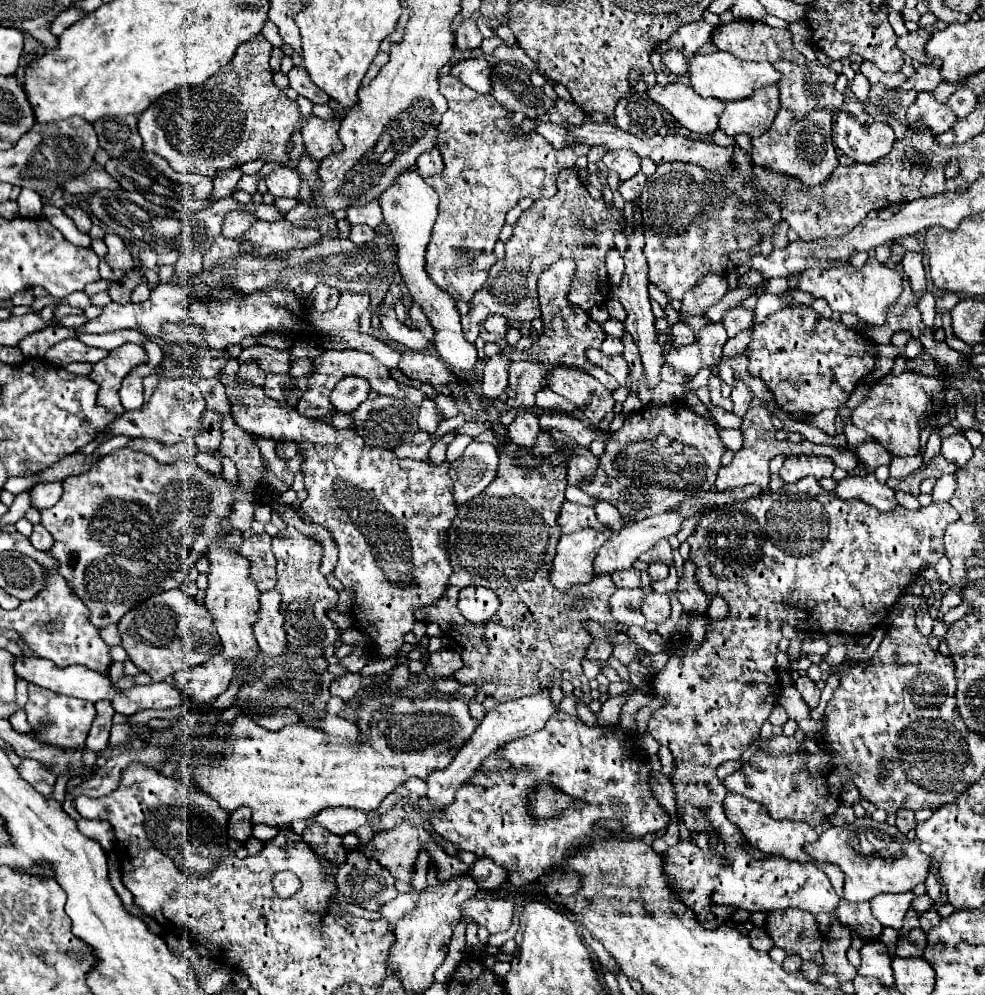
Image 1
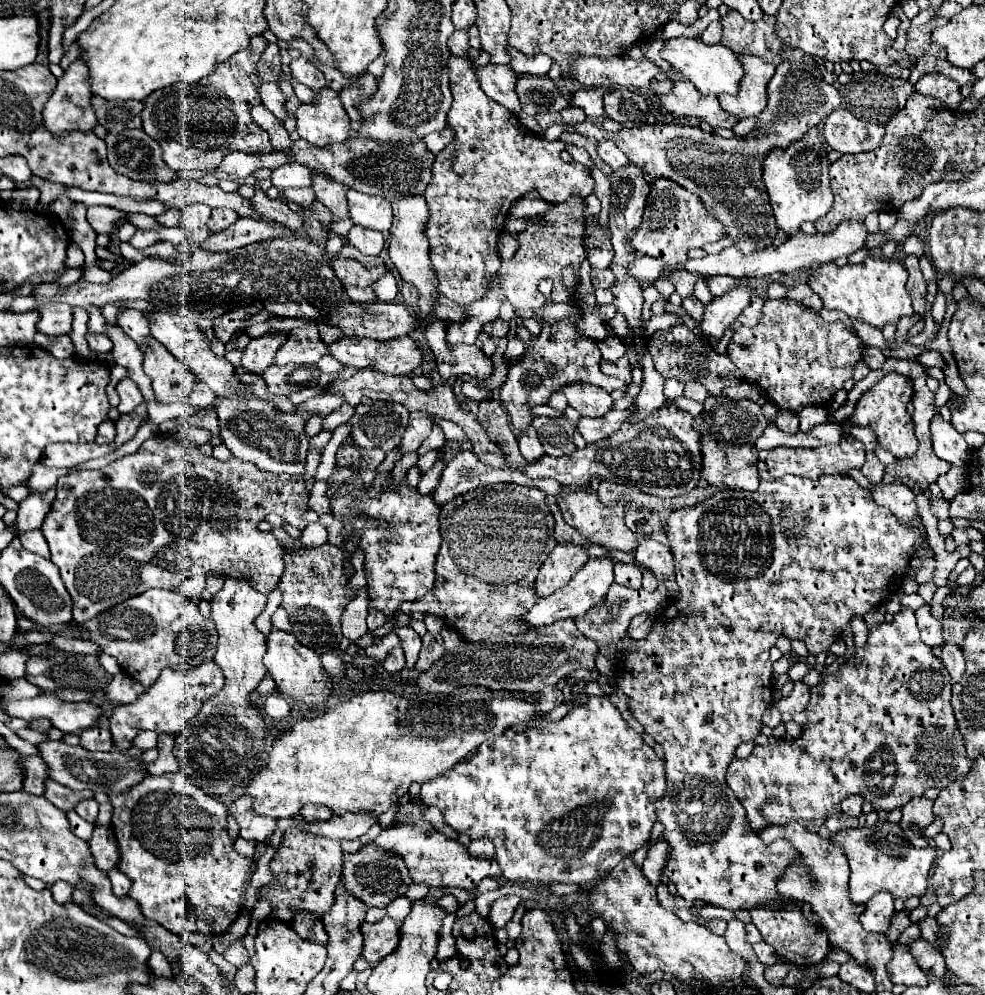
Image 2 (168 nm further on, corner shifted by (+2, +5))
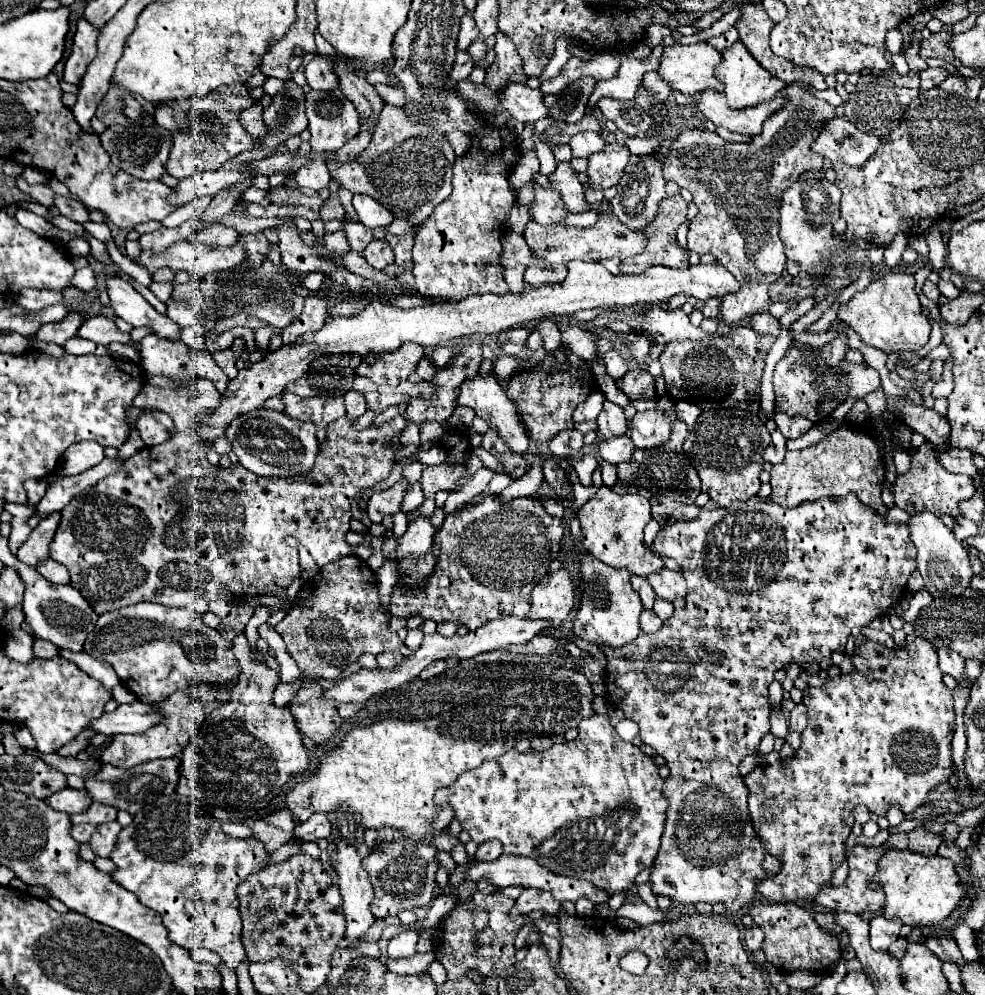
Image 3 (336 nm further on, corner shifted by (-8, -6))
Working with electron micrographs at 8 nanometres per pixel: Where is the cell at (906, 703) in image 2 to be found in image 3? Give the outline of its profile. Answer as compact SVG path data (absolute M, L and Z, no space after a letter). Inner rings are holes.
M908 634L904 646L896 646L896 648L886 648L884 644L866 640L862 642L856 652L854 652L854 666L856 672L850 676L838 676L838 678L830 678L826 684L822 684L820 688L808 688L804 690L804 704L808 708L808 726L802 732L802 744L796 750L794 758L790 762L786 762L786 772L782 774L774 774L772 768L768 768L768 764L760 764L758 768L754 768L748 776L744 776L744 784L750 790L748 796L748 808L750 808L750 816L752 816L752 824L756 828L758 838L762 838L764 848L776 856L778 860L784 862L784 868L780 870L780 876L774 876L772 880L764 880L760 884L760 894L766 896L772 902L802 902L802 900L810 900L814 898L820 888L830 880L832 868L836 864L840 864L840 860L846 858L846 848L844 842L850 834L850 824L852 824L852 810L858 804L868 804L870 812L876 816L886 816L886 812L890 810L890 806L898 806L904 814L916 810L918 806L926 804L926 796L936 790L936 786L950 782L952 778L952 734L954 734L954 708L952 708L952 692L944 686L942 682L942 672L936 664L936 648L924 640L920 634Z

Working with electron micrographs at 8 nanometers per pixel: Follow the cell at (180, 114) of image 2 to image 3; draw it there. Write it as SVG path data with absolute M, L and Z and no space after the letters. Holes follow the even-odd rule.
M234 82L230 86L220 86L208 96L198 100L172 100L170 104L156 106L156 124L172 132L172 150L168 158L168 174L184 180L204 170L218 170L244 150L254 150L256 138L252 138L240 124L240 112L254 106L250 96L250 86Z

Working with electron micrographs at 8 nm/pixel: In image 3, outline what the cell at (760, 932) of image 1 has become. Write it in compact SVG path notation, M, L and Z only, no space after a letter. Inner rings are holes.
M748 928L748 930L744 930L744 946L746 946L750 952L760 950L762 940L764 940L764 932L762 932L760 928Z

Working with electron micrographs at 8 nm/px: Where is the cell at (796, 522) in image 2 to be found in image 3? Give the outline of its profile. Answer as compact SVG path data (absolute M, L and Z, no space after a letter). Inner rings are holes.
M848 494L846 498L822 498L822 500L806 500L798 504L796 508L786 508L772 498L750 498L748 502L736 502L728 508L718 508L712 500L702 508L698 518L676 522L668 528L662 528L654 540L654 548L662 556L674 558L682 566L682 574L688 582L688 594L686 594L686 606L682 610L674 610L674 614L664 622L664 626L654 634L644 634L632 642L620 648L620 652L612 652L612 648L602 648L608 656L608 700L610 704L618 706L628 720L636 722L640 726L640 738L644 744L656 748L656 752L666 760L670 766L670 778L664 786L664 798L668 802L666 812L666 828L662 834L662 848L654 860L654 868L650 874L652 890L654 894L670 896L678 904L724 904L730 914L740 912L742 908L750 906L758 894L758 882L766 878L774 878L782 862L776 860L776 856L770 856L762 842L758 840L750 814L748 814L748 788L744 786L738 764L748 754L758 754L758 744L764 734L770 732L770 702L768 702L768 686L774 682L774 672L778 668L796 663L802 667L810 662L820 664L822 660L828 660L832 652L844 652L846 638L852 634L852 628L862 628L870 624L874 618L884 616L890 612L890 608L900 602L900 598L906 592L906 582L910 574L916 570L914 562L914 544L908 536L908 526L902 522L892 522L888 518L882 518L872 510L870 506L862 504L856 494Z

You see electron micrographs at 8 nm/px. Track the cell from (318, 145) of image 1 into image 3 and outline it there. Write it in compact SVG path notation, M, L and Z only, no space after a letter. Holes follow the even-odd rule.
M340 88L332 92L322 92L322 90L306 92L306 116L308 116L308 130L312 134L310 138L312 152L336 152L348 140L352 140L360 128L358 112L352 106L352 102L340 92Z

